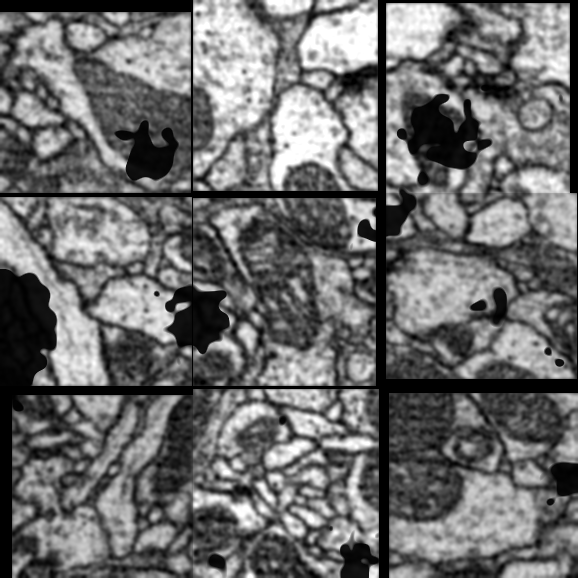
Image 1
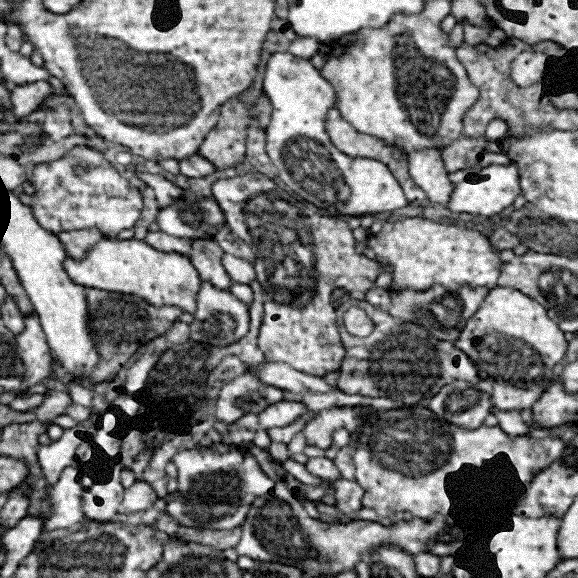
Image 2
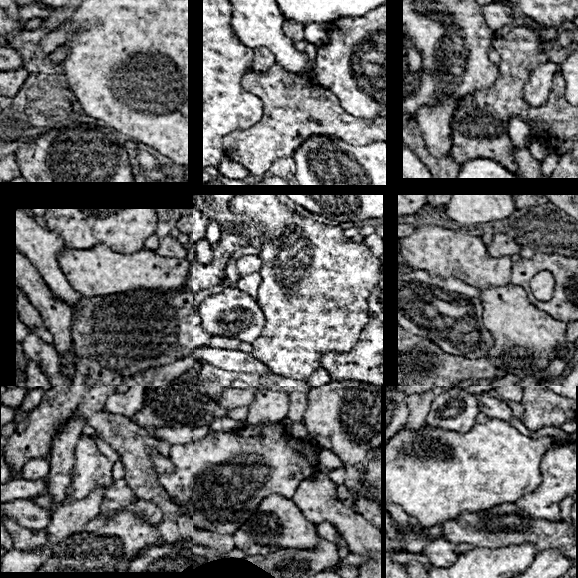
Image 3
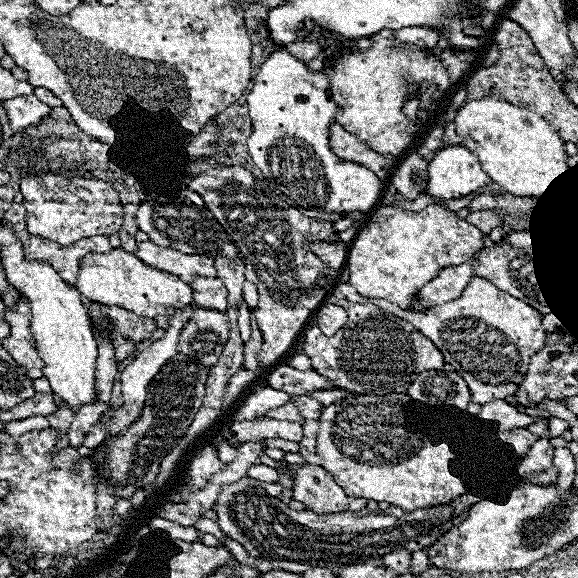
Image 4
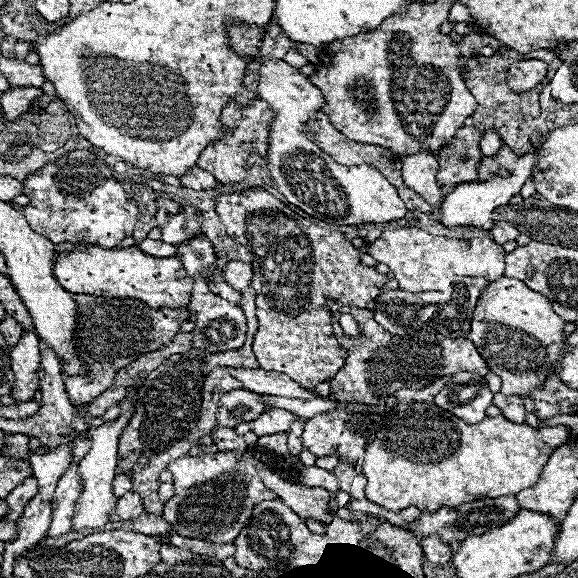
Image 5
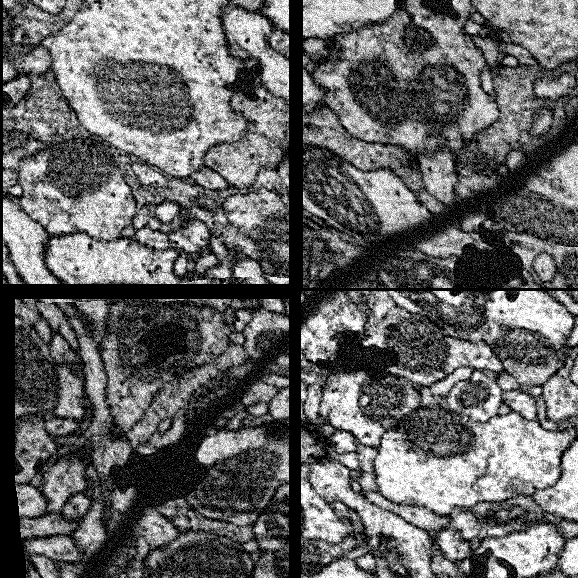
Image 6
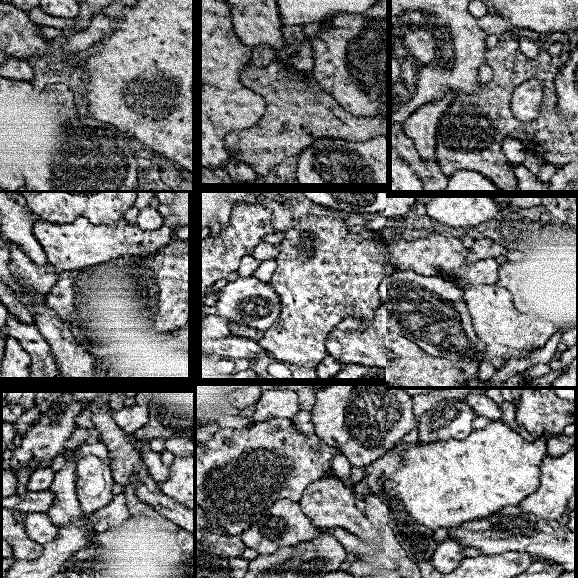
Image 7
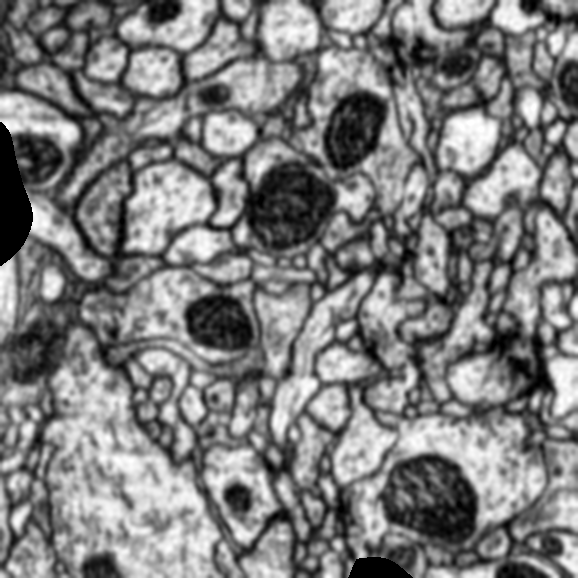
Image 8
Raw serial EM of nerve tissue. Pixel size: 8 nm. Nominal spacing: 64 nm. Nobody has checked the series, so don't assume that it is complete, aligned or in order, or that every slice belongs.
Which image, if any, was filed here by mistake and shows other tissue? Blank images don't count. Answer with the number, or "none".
8

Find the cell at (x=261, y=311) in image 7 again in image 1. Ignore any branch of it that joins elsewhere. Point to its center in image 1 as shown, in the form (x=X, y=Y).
(x=218, y=360)

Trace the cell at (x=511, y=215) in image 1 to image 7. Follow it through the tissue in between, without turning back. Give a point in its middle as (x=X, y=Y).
(x=463, y=203)

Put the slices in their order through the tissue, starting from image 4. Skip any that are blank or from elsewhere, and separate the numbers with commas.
4, 1, 2, 5, 6, 3, 7

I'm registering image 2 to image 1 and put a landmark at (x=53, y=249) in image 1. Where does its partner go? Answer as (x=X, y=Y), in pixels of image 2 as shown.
(x=42, y=218)

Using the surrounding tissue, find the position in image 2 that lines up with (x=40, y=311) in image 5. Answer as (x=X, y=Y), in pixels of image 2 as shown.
(x=45, y=302)

